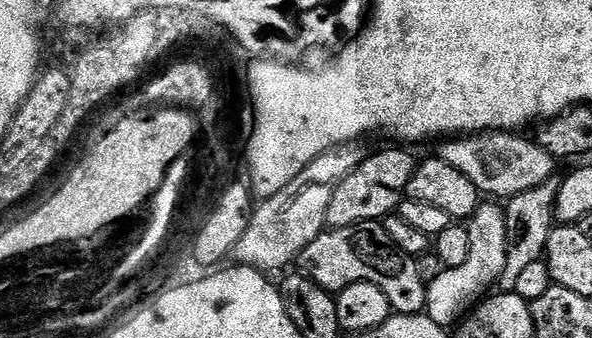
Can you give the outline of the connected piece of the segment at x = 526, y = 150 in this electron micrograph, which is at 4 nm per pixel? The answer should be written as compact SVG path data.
M481 131L477 135L451 137L438 144L440 147L437 151L437 157L441 161L453 165L453 169L457 169L457 173L465 173L465 177L469 177L469 181L473 181L473 185L477 185L480 193L487 194L488 191L491 194L488 196L499 201L506 201L512 199L514 195L529 193L529 189L537 189L541 185L552 182L554 175L551 174L557 167L557 160L545 149L541 149L538 141L534 138L522 139L521 136L522 134L506 131Z

